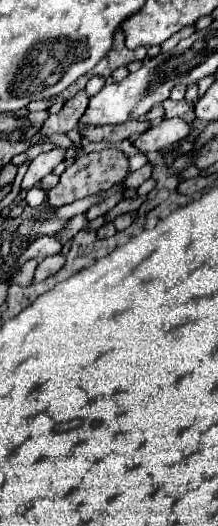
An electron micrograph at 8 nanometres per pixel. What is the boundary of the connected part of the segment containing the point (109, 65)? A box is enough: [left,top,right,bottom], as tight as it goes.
[90,29,146,77]

